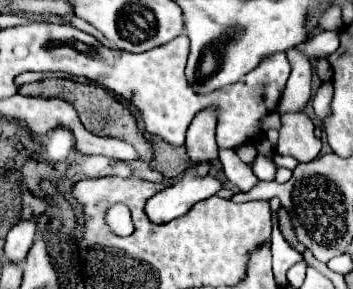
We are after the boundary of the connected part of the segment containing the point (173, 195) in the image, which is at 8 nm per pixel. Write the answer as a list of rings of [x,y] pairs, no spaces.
[[[193,166],[183,174],[183,178],[177,180],[177,184],[169,186],[167,190],[157,192],[147,200],[145,212],[151,222],[169,222],[173,218],[179,218],[191,210],[193,204],[211,198],[223,188],[223,184],[207,174],[207,176],[197,176],[193,172]]]

